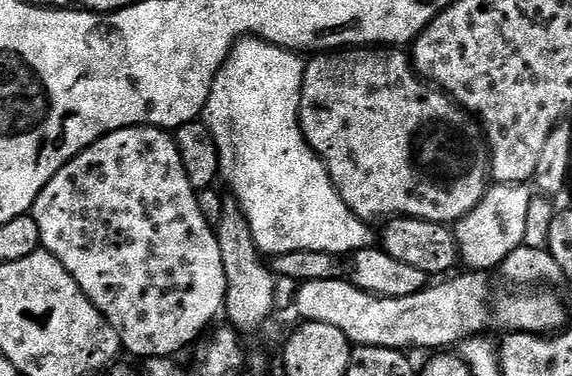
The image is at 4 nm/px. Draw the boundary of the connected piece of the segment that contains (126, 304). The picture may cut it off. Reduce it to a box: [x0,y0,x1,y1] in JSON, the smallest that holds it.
[31,125,227,359]

